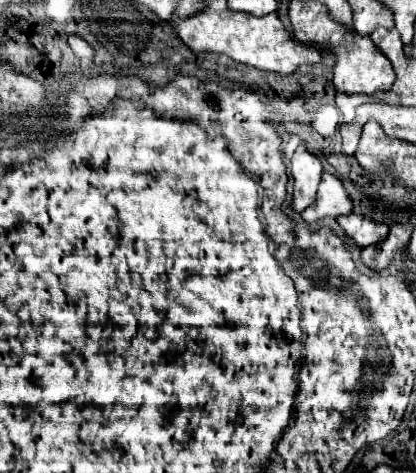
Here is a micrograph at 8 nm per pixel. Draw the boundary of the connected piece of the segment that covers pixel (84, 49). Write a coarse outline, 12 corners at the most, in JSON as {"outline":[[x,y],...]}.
{"outline":[[79,36],[67,42],[79,60],[93,60],[93,50]]}

